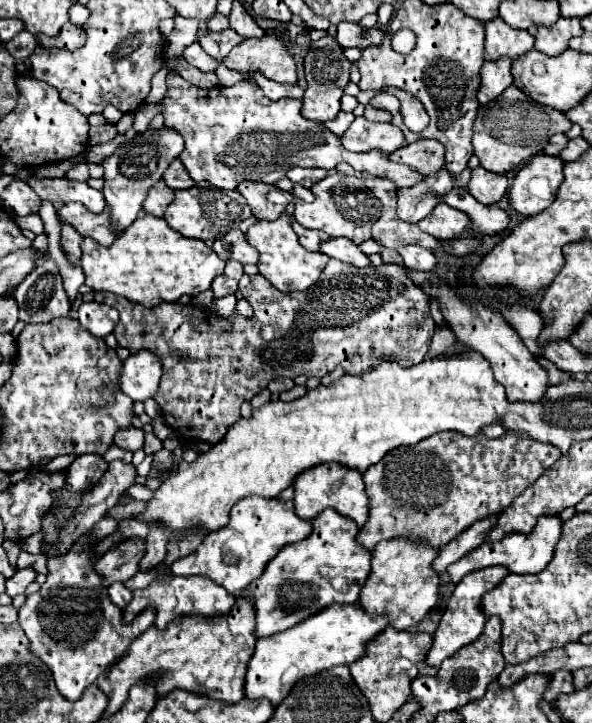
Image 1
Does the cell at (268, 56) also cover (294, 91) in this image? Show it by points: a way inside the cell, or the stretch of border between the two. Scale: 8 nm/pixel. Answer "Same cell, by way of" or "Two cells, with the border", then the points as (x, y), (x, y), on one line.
Two cells, with the border (249, 74), (252, 71), (259, 71), (262, 72), (267, 78), (270, 78), (271, 80), (276, 80), (280, 83), (292, 85), (300, 84)

